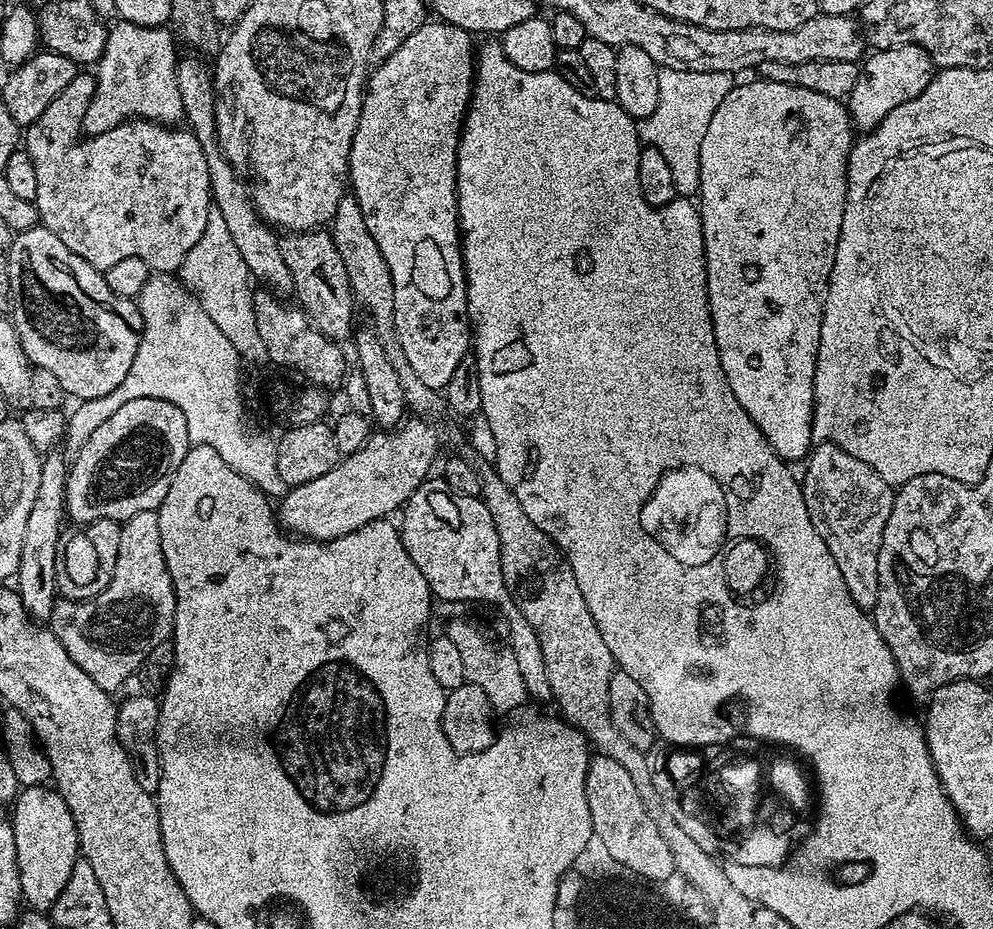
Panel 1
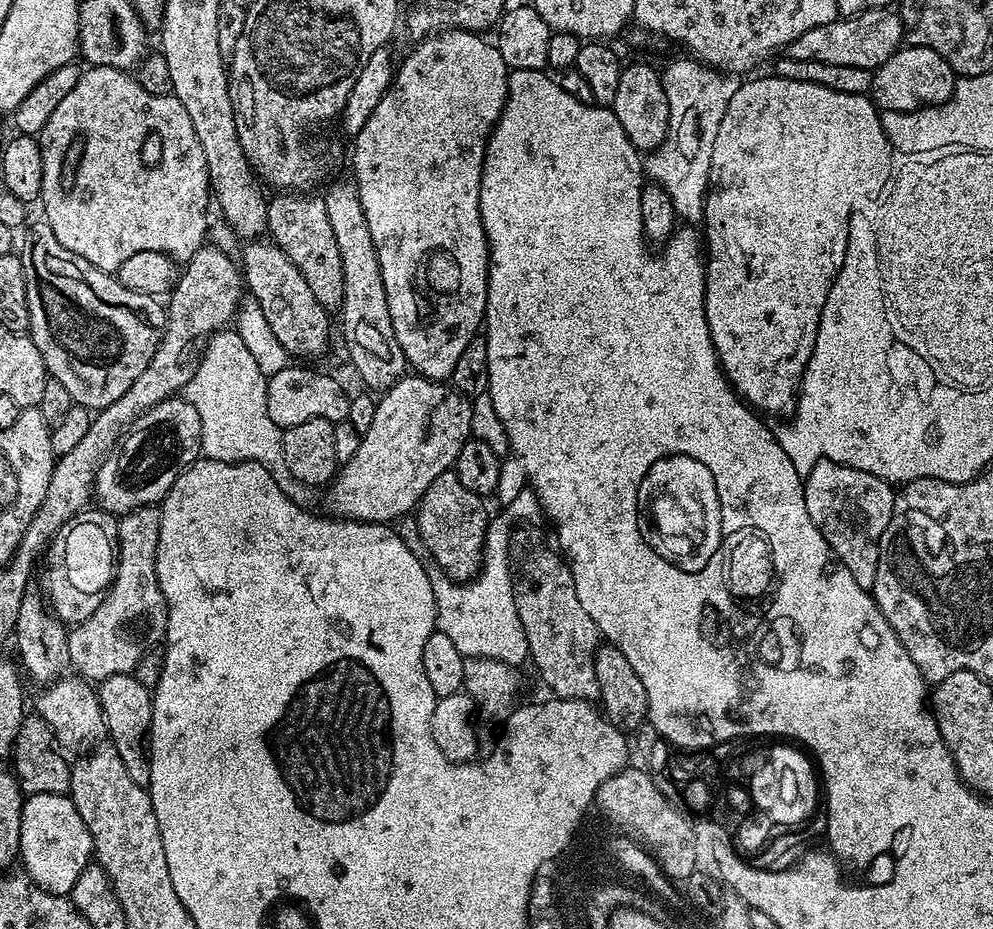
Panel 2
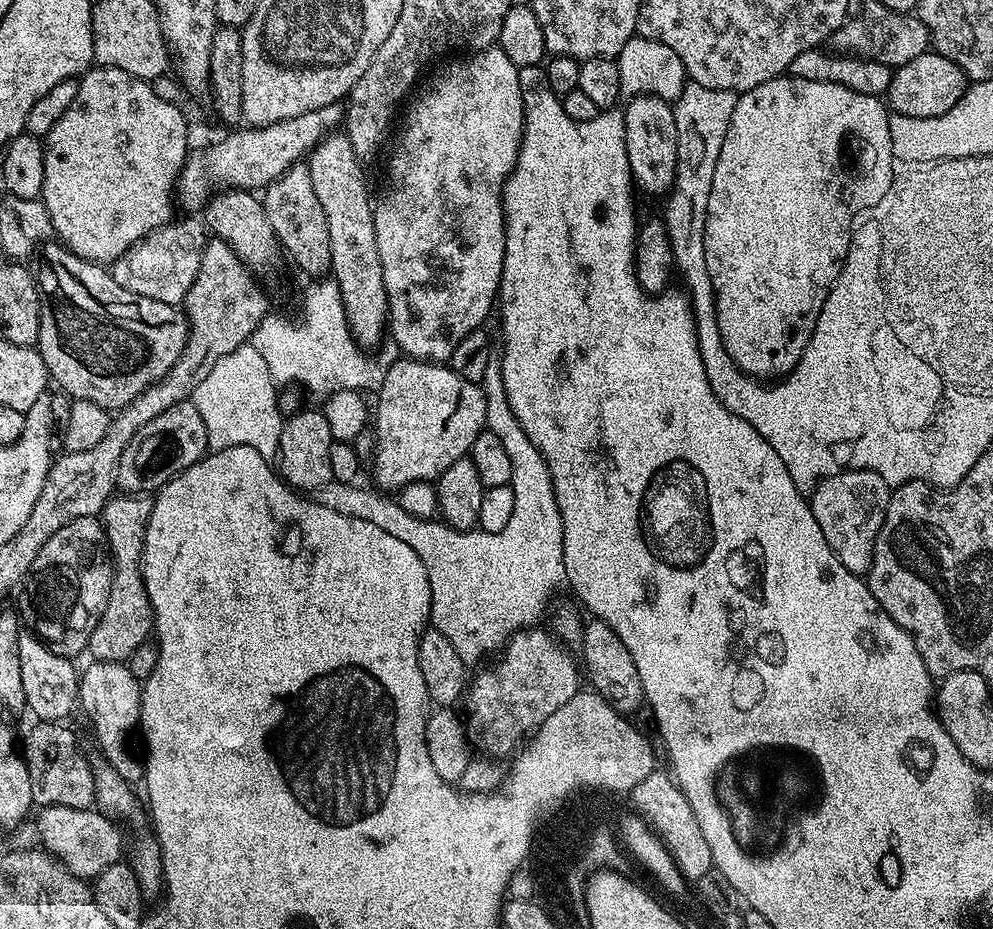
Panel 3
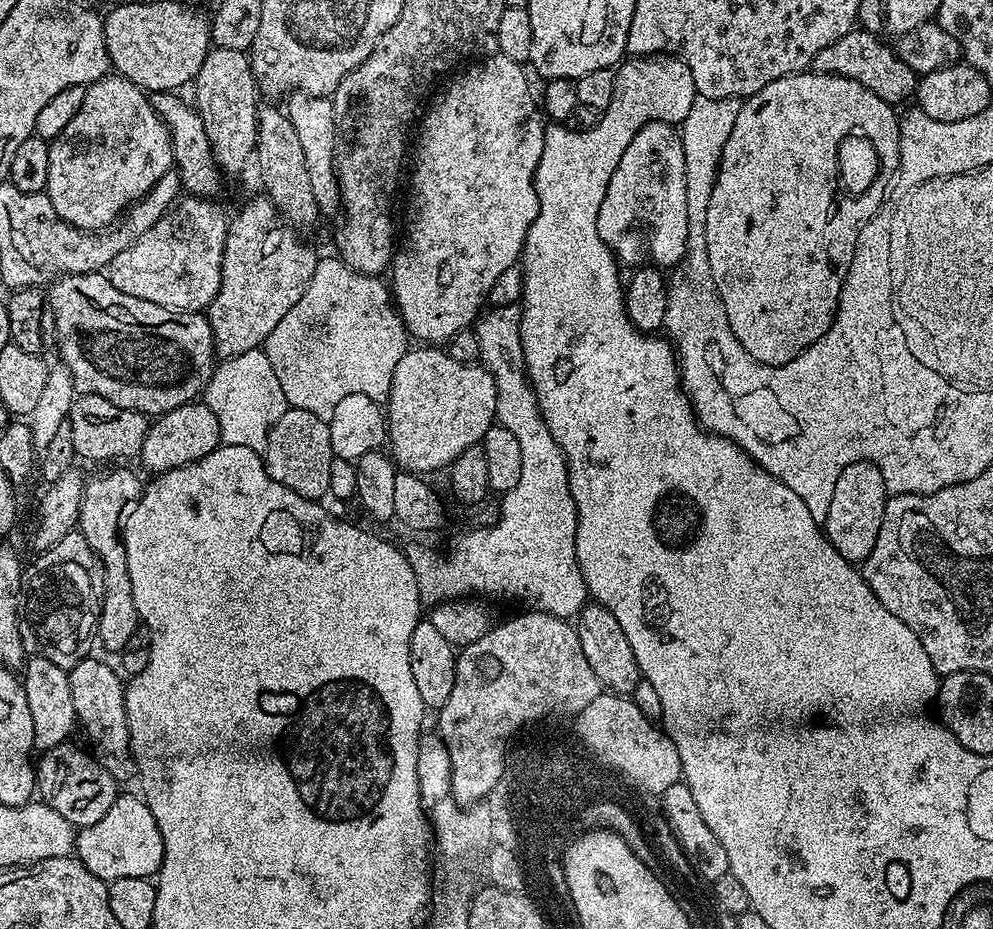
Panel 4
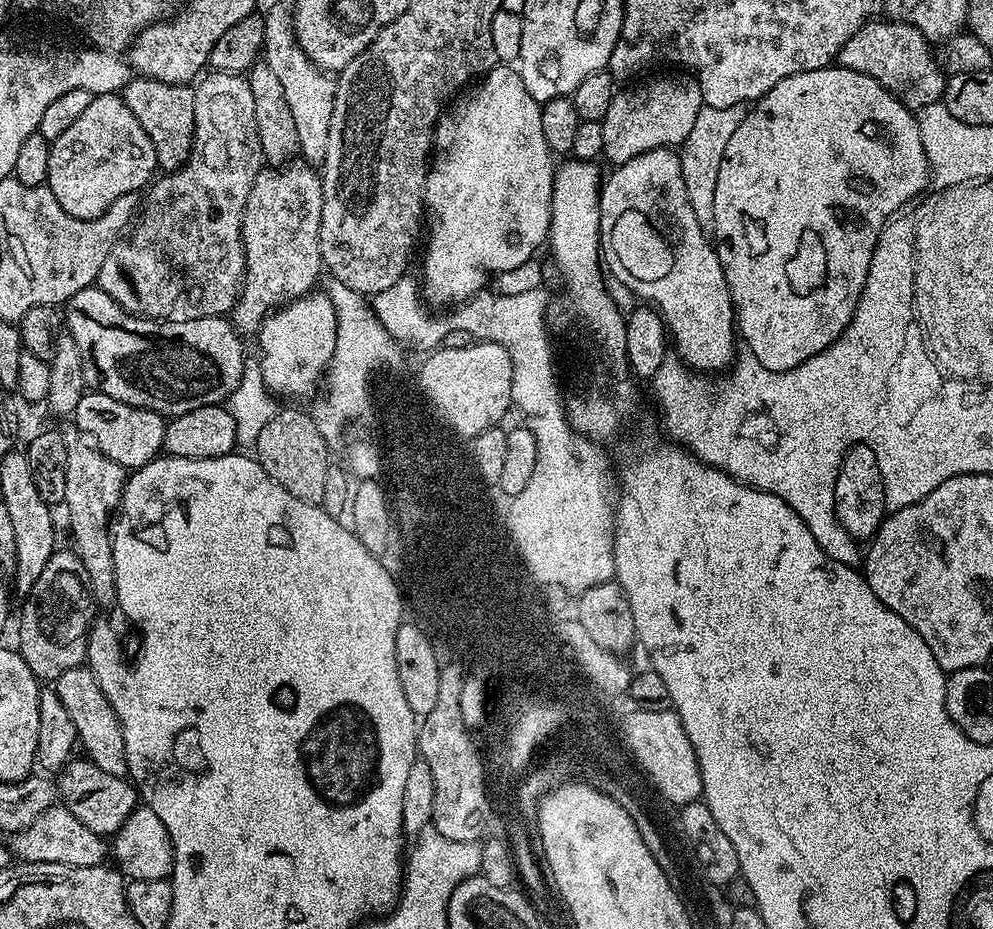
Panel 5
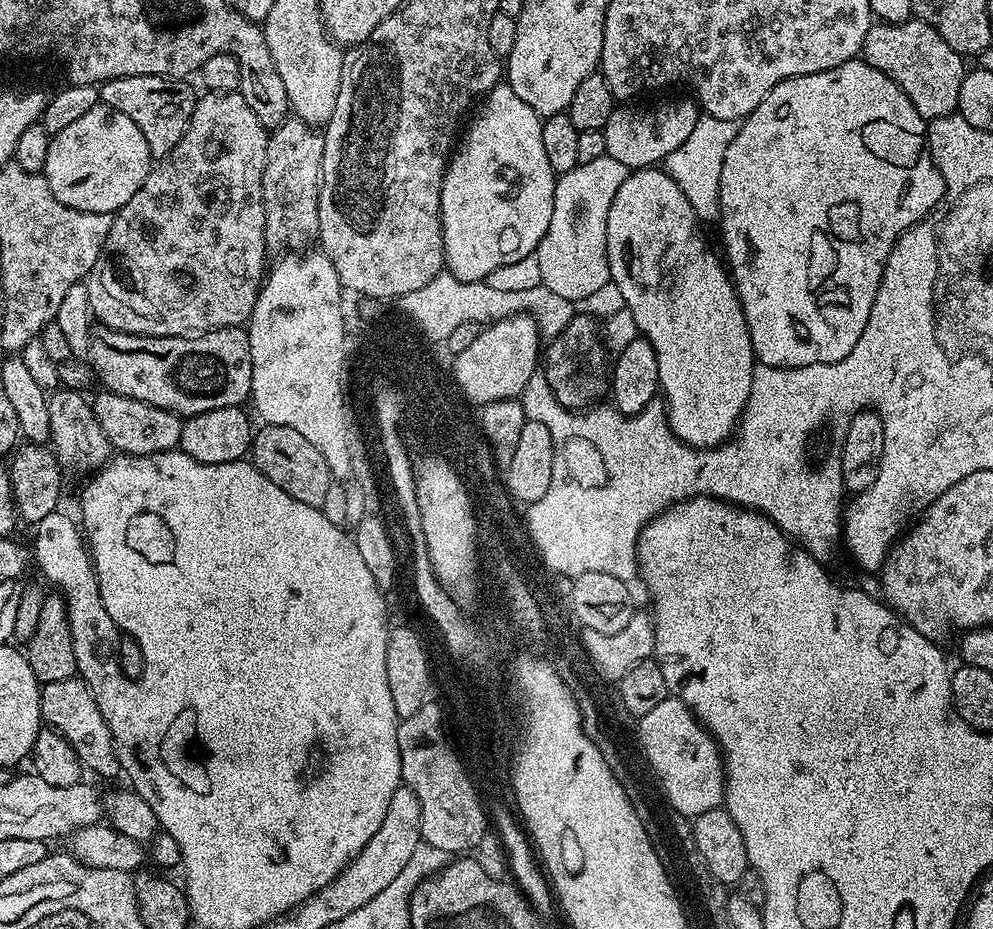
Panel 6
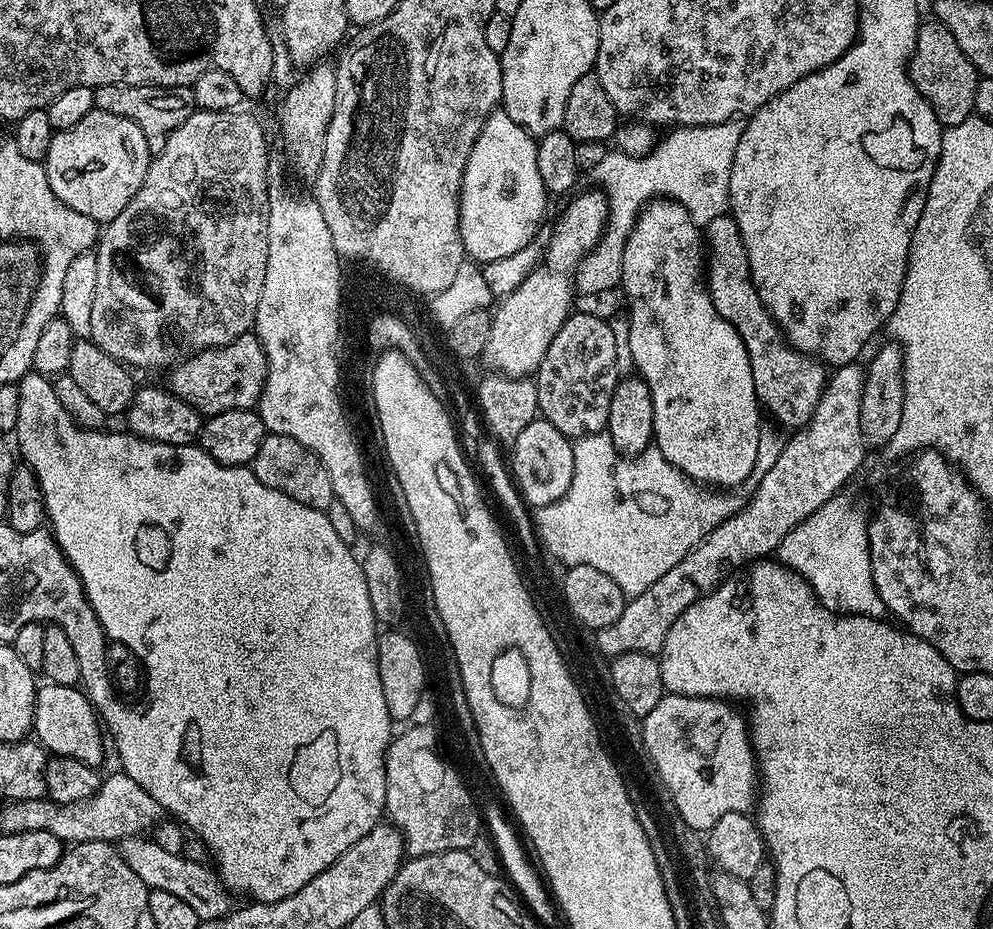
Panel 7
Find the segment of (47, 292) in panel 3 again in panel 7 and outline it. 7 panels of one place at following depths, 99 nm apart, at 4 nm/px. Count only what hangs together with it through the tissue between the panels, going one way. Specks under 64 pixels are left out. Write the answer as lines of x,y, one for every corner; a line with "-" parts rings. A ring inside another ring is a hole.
255,331
242,334
234,342
221,348
211,348
181,360
167,373
166,387
182,402
190,402
205,417
235,408
255,409
266,382
268,363

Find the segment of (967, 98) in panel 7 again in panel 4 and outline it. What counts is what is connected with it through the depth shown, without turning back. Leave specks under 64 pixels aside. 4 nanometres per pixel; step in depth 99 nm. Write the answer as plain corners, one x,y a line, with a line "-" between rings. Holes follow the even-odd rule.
853,30
842,34
842,38
838,38
838,42
830,42
830,46
826,46
819,54
814,54
811,71
838,78
850,78
854,82
866,86
866,90
870,90
870,94
878,94
878,98
882,98
882,102
893,106
900,106
903,100
911,101
916,91
918,74
902,58
898,58
896,49
891,43
883,44
880,40
883,39
877,33
863,30

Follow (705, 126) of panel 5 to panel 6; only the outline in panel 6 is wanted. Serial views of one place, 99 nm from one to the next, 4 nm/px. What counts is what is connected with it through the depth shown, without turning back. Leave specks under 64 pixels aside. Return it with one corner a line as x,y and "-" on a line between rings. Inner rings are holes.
701,115
694,126
690,138
668,155
666,170
674,182
686,194
690,206
696,212
696,219
701,222
719,221
720,219
720,183
722,182
722,162
726,162
726,150
730,150
730,142
734,142
740,129
741,121
730,118
714,118

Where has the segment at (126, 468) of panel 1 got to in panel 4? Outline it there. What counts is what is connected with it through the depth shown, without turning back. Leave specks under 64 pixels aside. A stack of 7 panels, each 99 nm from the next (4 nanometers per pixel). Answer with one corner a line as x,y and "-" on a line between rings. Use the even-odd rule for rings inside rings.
203,402
183,404
151,421
140,447
138,460
139,463
144,463
148,474
169,472
175,468
182,468
185,464
193,464
220,447
221,443
218,418
214,418
214,410
210,410

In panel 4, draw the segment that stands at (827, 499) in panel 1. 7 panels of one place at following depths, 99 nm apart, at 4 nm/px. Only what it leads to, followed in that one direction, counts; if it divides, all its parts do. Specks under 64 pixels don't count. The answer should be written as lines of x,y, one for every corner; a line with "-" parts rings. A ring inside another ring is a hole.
859,460
842,474
838,474
838,482
832,487
830,506
826,510
826,518
822,521
822,531
829,542
842,554
842,558
853,562
863,562
874,550
874,542
878,542
878,530
882,526
882,514
886,499
886,481
876,464
869,460

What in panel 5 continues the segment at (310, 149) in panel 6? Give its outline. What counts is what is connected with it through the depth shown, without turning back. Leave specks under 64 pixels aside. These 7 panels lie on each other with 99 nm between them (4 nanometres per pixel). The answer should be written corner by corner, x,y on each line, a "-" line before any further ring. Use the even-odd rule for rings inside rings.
296,163
261,168
258,178
254,178
254,186
250,186
250,198
246,198
242,226
244,278
240,286
240,296
230,313
232,327
244,338
248,338
251,332
252,335
259,333
264,319
277,308
290,300
309,295
317,287
316,279
324,268
324,259
320,257
324,186
315,167

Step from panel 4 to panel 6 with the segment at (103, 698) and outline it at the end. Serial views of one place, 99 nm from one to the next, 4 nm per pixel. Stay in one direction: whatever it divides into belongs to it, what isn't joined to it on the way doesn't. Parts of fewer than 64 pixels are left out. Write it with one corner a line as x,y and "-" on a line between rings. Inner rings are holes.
79,678
50,682
40,690
40,719
47,727
52,728
70,746
74,746
74,754
78,754
81,765
88,768
96,776
121,775
120,759
116,753
116,743
108,725
108,716
103,712
101,701
90,694
84,681

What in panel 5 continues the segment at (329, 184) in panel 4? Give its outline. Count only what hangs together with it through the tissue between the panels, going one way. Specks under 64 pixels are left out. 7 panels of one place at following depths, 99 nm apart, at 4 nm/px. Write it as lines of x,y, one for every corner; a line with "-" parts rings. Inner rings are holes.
287,3
276,4
263,13
264,47
262,60
274,70
282,90
286,90
286,103
294,117
294,130
298,130
298,152
309,165
323,165
326,142
330,142
330,118
334,114
336,80
311,60
296,41
292,25
292,9

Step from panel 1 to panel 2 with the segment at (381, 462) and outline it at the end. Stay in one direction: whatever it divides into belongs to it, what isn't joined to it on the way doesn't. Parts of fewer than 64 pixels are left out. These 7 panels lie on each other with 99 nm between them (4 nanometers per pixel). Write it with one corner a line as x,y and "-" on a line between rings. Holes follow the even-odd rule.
405,374
394,386
390,386
375,401
374,418
370,430
360,437
358,454
350,458
337,471
334,479
327,485
328,508
333,517
345,520
363,520
365,524
388,524
399,521
413,511
426,490
438,478
438,474
449,471
458,458
458,450
472,436
470,414
472,400
453,390
447,383
429,380
419,374

